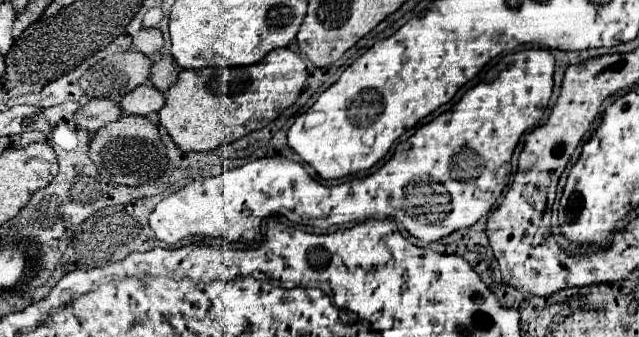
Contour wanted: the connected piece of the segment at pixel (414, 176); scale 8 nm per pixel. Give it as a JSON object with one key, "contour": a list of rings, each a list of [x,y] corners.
{"contour":[[[527,48],[521,52],[503,58],[495,64],[485,78],[449,110],[423,124],[409,140],[399,142],[391,160],[385,162],[375,174],[365,178],[355,178],[351,182],[323,186],[313,180],[299,162],[289,158],[261,158],[249,162],[241,168],[225,170],[219,176],[203,178],[187,184],[179,192],[163,198],[149,216],[149,224],[155,236],[165,244],[177,244],[183,238],[203,240],[203,238],[223,238],[225,242],[255,242],[261,238],[259,224],[273,216],[285,216],[293,224],[315,226],[321,230],[331,230],[331,226],[359,224],[371,218],[393,218],[399,222],[411,236],[433,242],[443,236],[449,236],[455,230],[473,226],[483,214],[487,214],[503,188],[509,184],[511,174],[511,156],[519,144],[525,130],[533,128],[551,98],[553,90],[553,66],[555,58],[549,50]]]}

